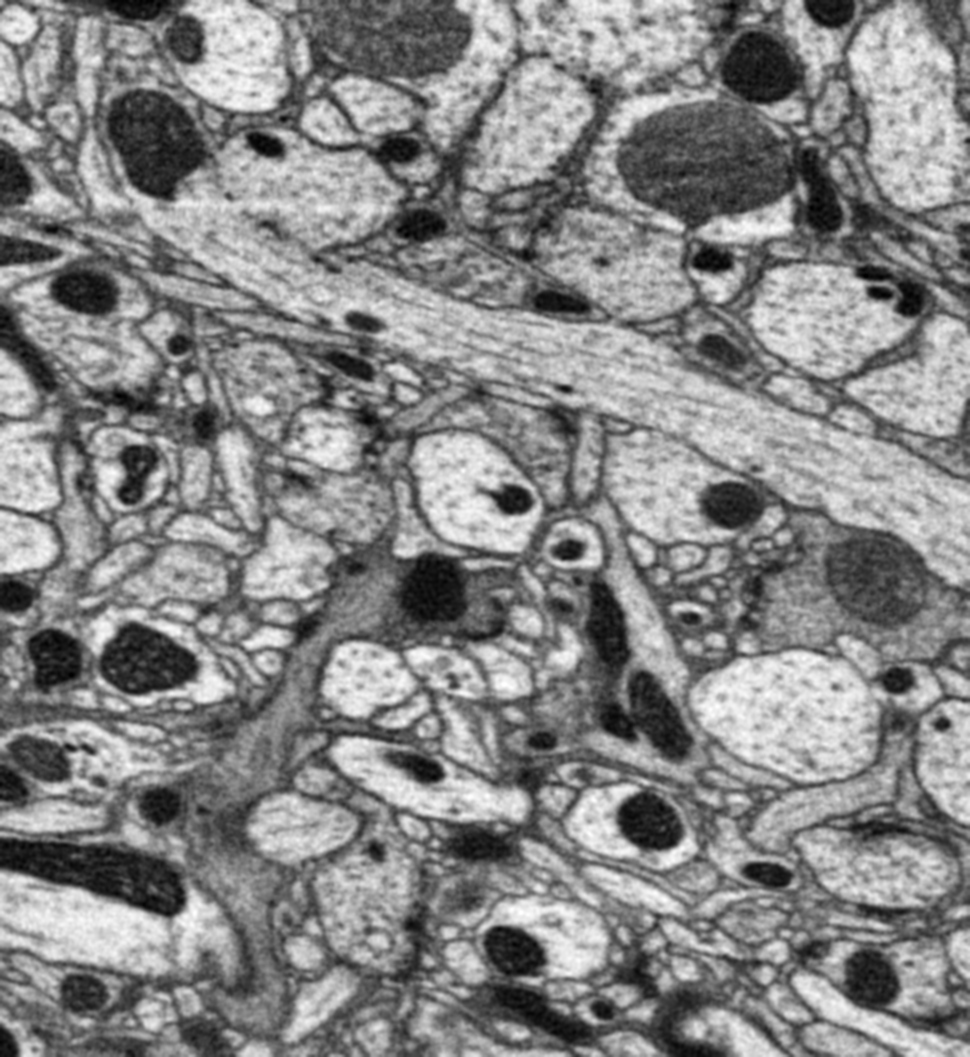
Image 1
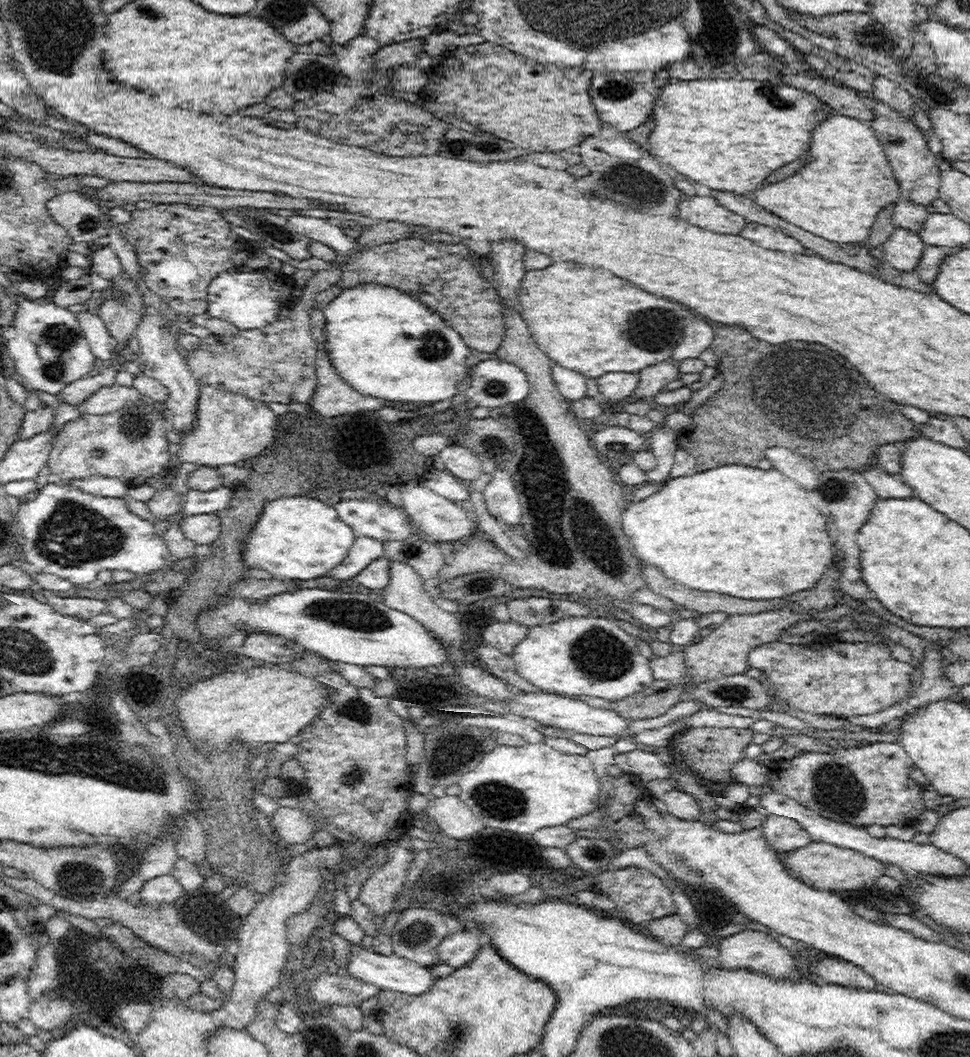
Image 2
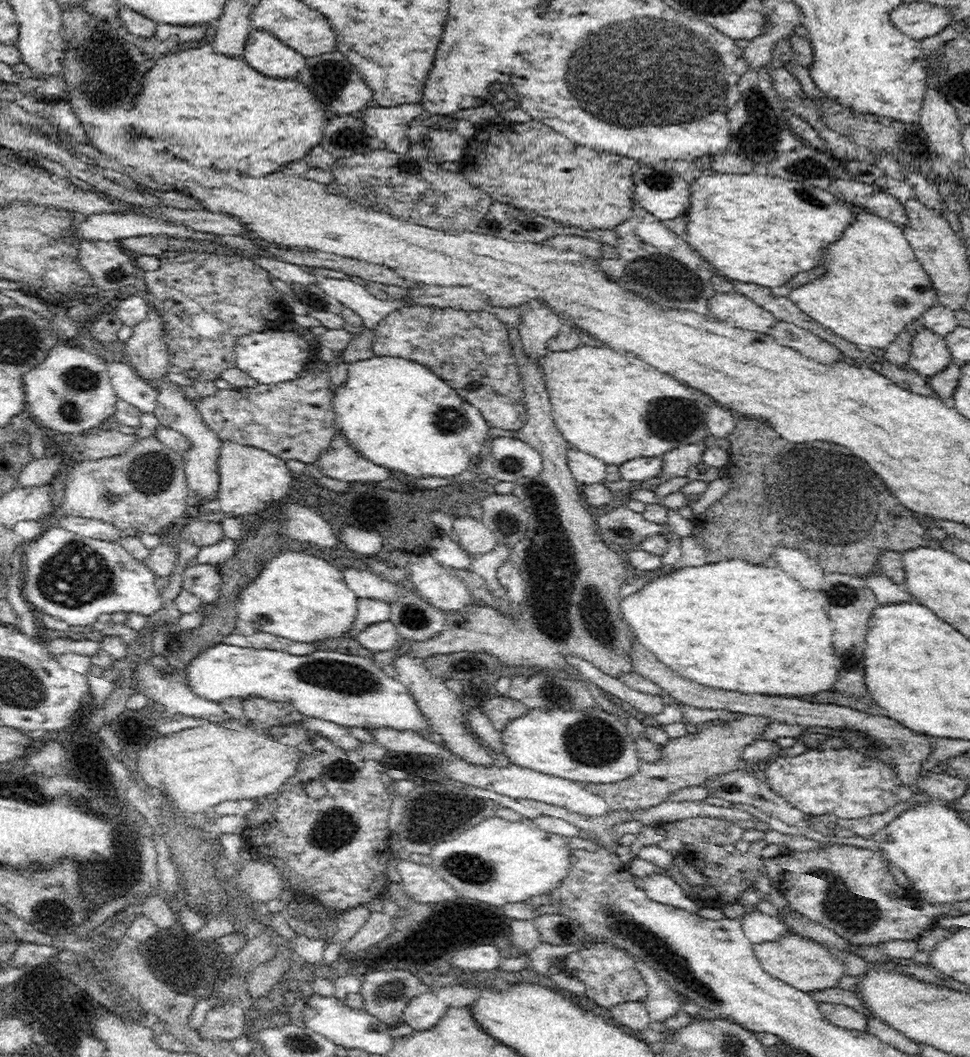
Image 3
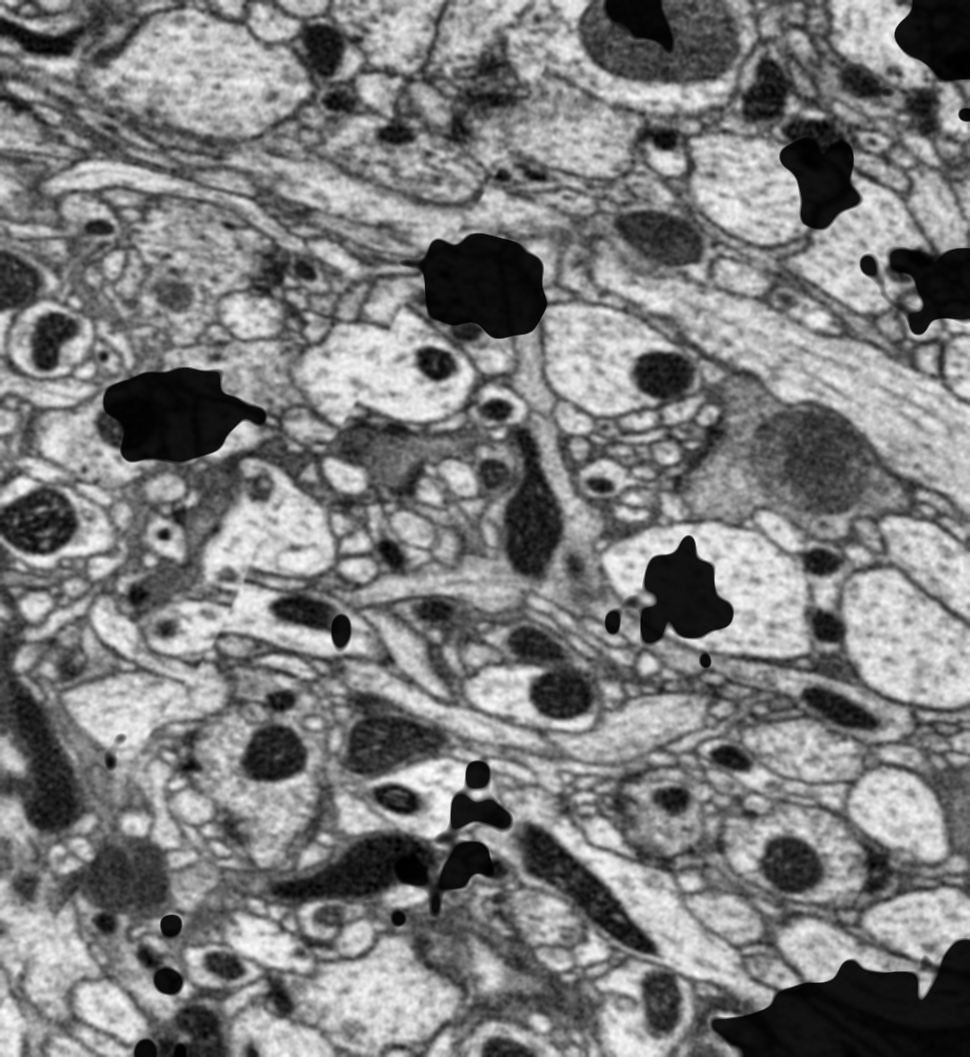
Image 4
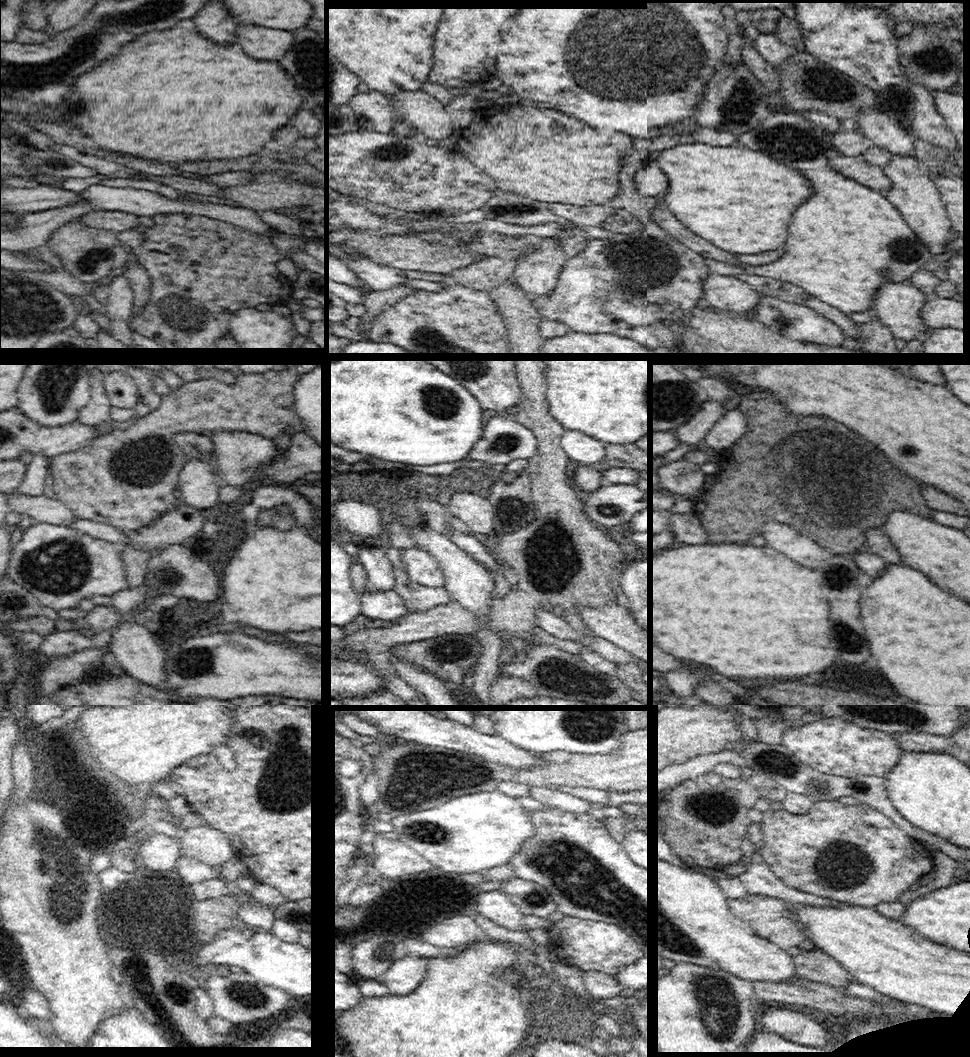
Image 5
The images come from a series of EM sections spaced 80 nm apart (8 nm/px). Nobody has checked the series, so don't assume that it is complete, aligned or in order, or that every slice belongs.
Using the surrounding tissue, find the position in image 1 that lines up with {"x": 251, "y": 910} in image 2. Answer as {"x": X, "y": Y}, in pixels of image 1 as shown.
{"x": 248, "y": 1035}

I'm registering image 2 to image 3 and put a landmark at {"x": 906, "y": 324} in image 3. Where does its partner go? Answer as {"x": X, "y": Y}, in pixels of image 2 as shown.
{"x": 876, "y": 215}

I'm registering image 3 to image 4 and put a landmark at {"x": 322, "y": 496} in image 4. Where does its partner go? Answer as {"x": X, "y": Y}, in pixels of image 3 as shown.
{"x": 337, "y": 559}

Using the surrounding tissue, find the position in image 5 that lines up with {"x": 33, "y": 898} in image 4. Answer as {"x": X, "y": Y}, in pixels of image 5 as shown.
{"x": 74, "y": 919}

